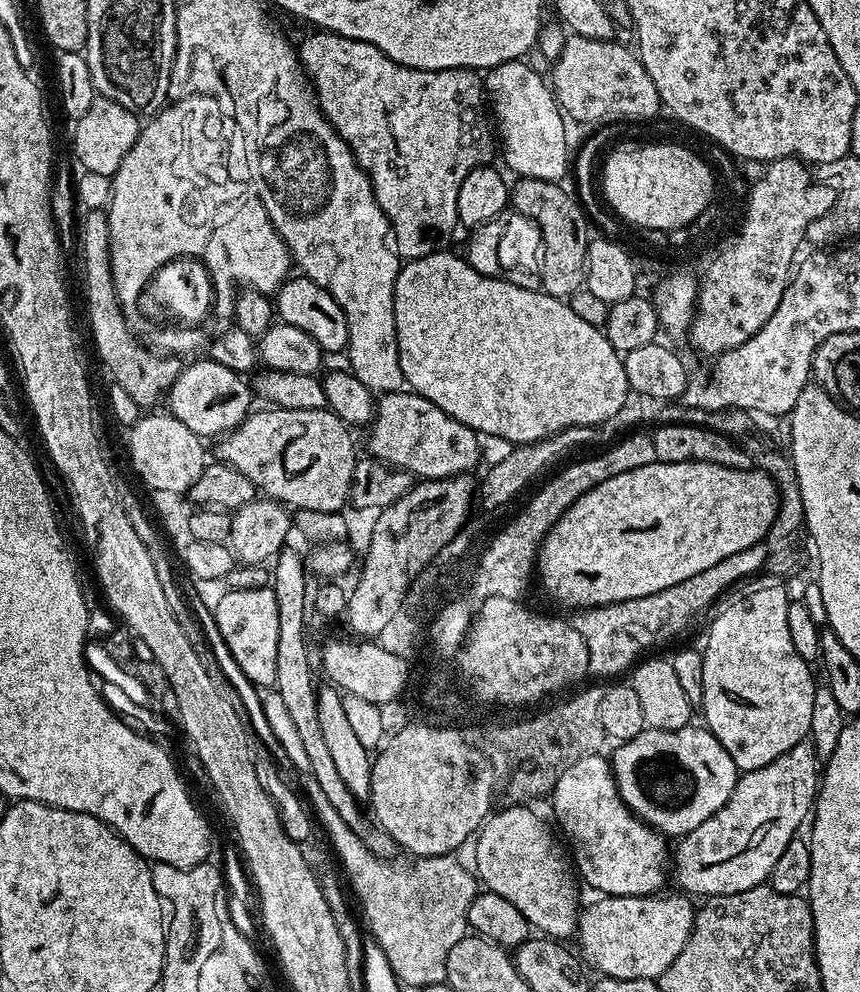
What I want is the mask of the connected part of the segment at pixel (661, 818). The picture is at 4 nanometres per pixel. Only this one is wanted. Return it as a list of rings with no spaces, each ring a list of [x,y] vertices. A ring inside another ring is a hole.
[[[689,726],[682,730],[654,730],[645,727],[636,737],[617,743],[612,756],[610,755],[612,773],[622,802],[642,823],[650,825],[665,838],[685,836],[690,830],[702,826],[706,818],[722,810],[738,779],[734,758],[730,758],[730,754],[722,750],[722,742],[718,742],[718,738],[714,738],[707,727],[696,727]]]

